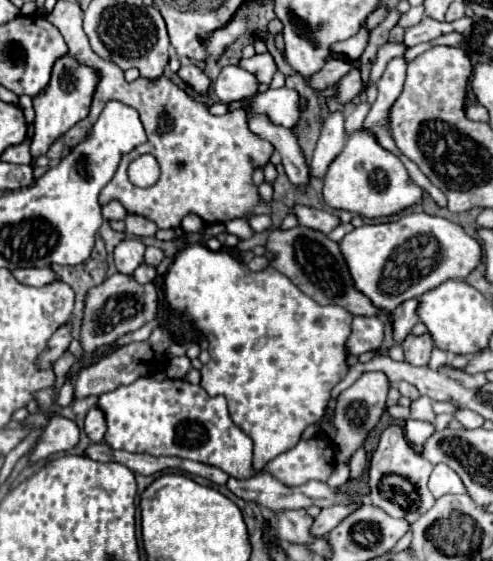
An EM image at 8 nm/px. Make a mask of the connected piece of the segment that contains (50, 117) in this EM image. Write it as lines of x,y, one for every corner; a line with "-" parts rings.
71,54
55,62
47,90
33,98
33,108
35,108
35,124
33,124
35,134
31,140
33,158
39,158
41,154
45,154
59,136
63,136
71,126
75,126
79,120
83,120
89,114
89,106
91,106
91,98
97,82
99,82
97,72
93,68
81,66
75,58
71,58

